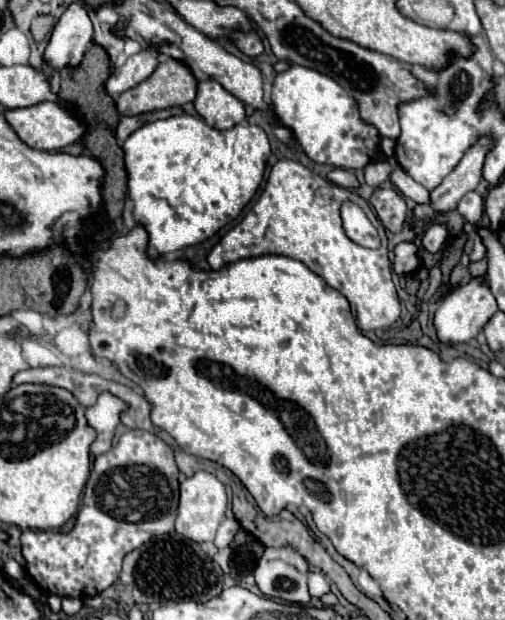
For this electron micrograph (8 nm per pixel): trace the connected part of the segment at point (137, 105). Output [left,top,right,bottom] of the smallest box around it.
[116,58,198,116]

